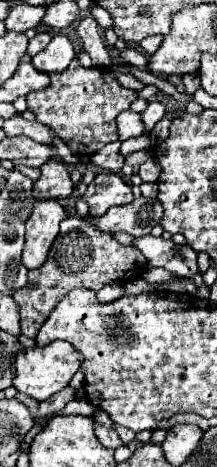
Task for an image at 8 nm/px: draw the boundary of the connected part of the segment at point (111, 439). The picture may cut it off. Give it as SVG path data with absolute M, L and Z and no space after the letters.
M95 422L95 434L97 434L99 442L101 442L105 448L117 450L119 446L123 446L123 442L119 440L119 436L117 436L117 432L115 432L113 428L105 428L105 426L101 426L101 424Z

